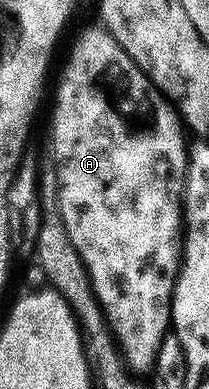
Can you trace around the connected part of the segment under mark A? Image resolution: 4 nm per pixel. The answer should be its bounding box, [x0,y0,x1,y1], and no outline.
[50,27,188,371]

